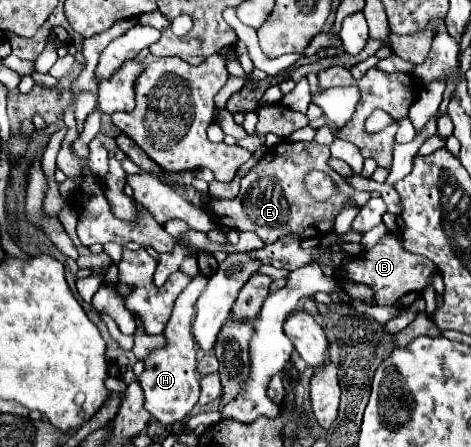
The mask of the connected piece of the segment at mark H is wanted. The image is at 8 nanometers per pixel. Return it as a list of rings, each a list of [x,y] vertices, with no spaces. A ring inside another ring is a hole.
[[[198,274],[192,278],[192,282],[184,288],[184,292],[178,296],[168,328],[164,330],[164,336],[168,340],[168,346],[162,350],[154,350],[148,358],[144,358],[144,372],[138,378],[142,390],[144,390],[144,408],[164,426],[172,426],[176,422],[184,422],[192,408],[198,404],[200,398],[200,380],[196,374],[196,344],[192,336],[192,318],[194,318],[194,304],[202,290],[206,288],[208,278]]]

